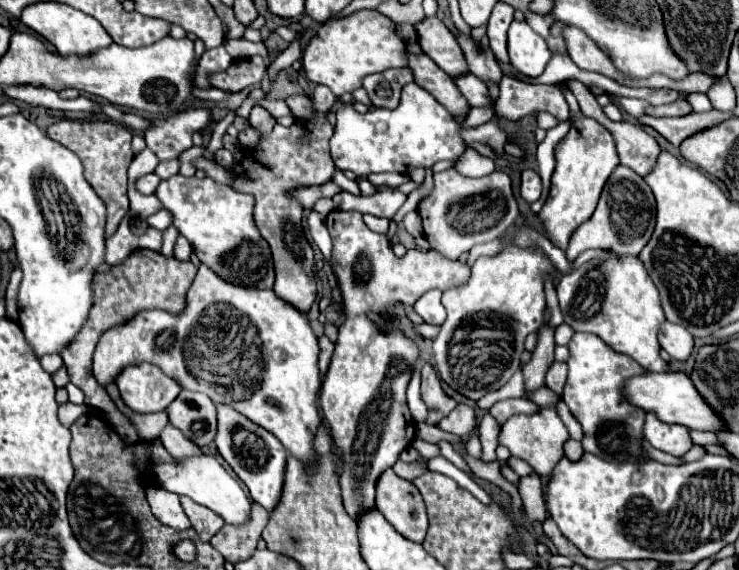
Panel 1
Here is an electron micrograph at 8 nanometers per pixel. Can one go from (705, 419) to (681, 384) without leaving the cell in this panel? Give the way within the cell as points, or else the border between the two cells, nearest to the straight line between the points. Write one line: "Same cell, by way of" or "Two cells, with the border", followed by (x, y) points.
Same cell, by way of (692, 402)

